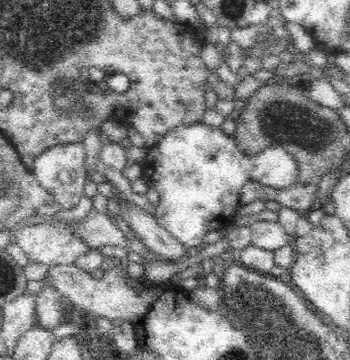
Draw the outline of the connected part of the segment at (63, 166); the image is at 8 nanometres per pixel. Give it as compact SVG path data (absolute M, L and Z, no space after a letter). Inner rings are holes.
M81 142L57 144L42 152L33 163L32 174L36 181L60 204L62 210L73 210L84 195L83 185L88 176L85 152Z

